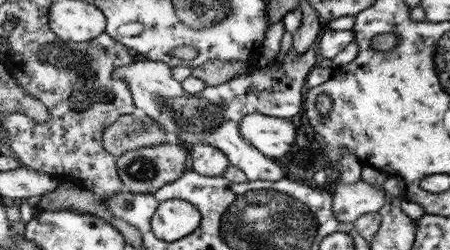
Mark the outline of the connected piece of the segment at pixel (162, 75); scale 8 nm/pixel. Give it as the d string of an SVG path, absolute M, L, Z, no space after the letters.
M315 42L302 54L291 48L280 66L273 62L262 68L253 65L251 72L236 75L219 85L206 85L196 94L185 91L182 83L173 78L172 67L137 54L130 64L116 67L112 78L122 79L128 85L137 111L156 121L173 141L185 147L206 143L220 149L230 165L243 171L248 181L279 181L283 179L281 167L241 137L240 119L249 114L280 115L289 119L300 115L304 105L303 85L309 72L318 65L318 53Z

